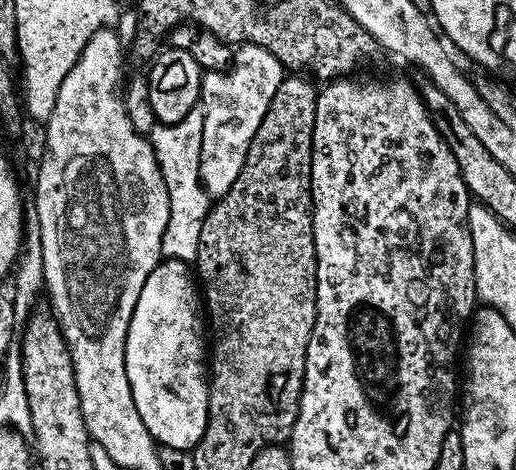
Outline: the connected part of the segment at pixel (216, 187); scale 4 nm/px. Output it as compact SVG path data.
M244 43L234 53L234 63L226 71L202 73L202 103L207 103L203 112L203 133L199 155L199 179L202 180L208 197L218 198L231 189L233 182L247 165L249 146L277 86L281 86L285 69L281 61L259 44Z

